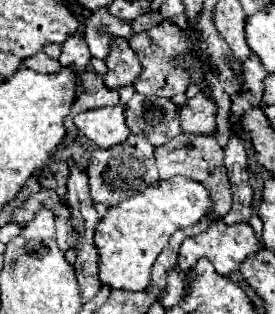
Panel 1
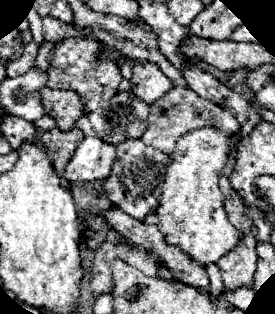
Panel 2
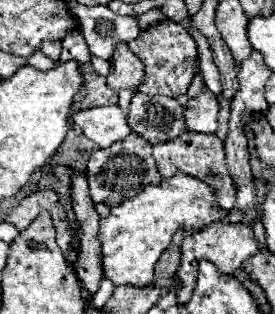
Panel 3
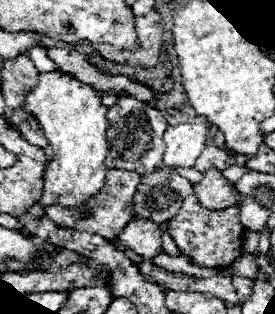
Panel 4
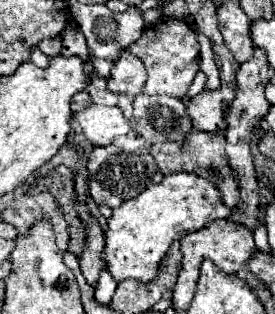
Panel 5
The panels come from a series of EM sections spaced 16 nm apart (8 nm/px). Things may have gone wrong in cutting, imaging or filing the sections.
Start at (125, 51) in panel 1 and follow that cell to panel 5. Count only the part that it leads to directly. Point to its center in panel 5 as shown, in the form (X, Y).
(128, 78)

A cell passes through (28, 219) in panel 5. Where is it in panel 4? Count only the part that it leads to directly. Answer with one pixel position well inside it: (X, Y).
(149, 34)

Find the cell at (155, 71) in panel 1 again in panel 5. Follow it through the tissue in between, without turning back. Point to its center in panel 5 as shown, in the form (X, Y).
(170, 51)

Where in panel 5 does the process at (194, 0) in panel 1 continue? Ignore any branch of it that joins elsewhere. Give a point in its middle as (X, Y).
(195, 0)

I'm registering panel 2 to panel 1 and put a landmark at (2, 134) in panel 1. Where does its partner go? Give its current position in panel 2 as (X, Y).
(29, 241)

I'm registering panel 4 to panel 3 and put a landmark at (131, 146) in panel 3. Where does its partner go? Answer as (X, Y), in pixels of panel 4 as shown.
(150, 157)

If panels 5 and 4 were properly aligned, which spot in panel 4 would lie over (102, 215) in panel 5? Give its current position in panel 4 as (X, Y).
(106, 97)

